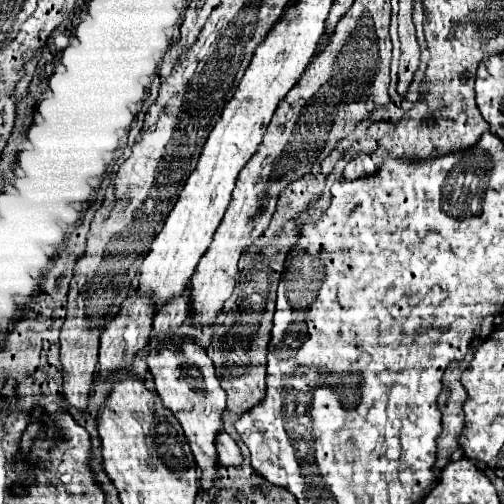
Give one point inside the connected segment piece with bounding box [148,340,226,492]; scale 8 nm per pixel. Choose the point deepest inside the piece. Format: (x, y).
(187, 383)

